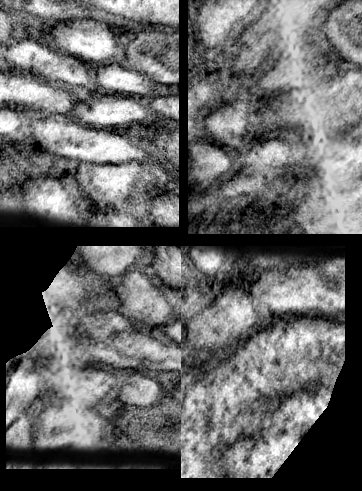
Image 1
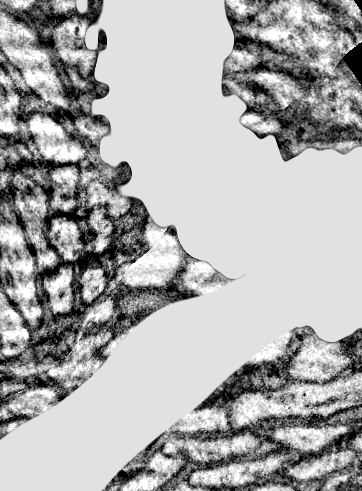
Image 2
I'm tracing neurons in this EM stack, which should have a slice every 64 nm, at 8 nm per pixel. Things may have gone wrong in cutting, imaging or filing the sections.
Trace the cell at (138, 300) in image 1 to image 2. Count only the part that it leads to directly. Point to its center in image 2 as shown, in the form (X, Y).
(150, 476)

